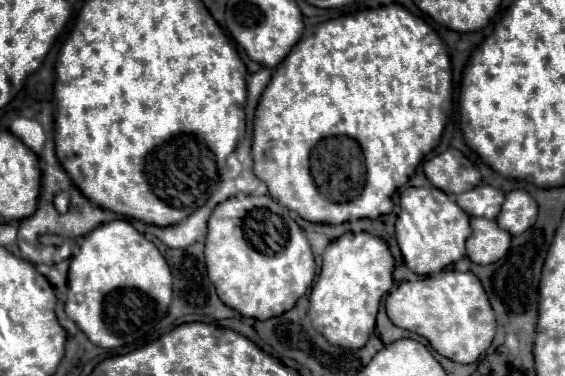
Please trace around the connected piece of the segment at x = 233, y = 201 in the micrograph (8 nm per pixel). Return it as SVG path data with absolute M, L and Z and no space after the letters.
M239 193L226 199L215 206L213 214L208 220L207 242L205 242L205 260L207 260L207 272L209 280L217 288L217 296L223 304L237 310L245 318L257 318L267 320L273 316L281 316L283 312L291 310L295 302L307 292L307 288L313 284L315 278L315 260L309 246L309 240L305 232L297 226L295 220L289 220L289 234L279 232L279 250L275 252L257 252L257 240L245 238L245 214L247 210L259 210L255 208L255 198L264 197L272 199L269 194L255 195Z

